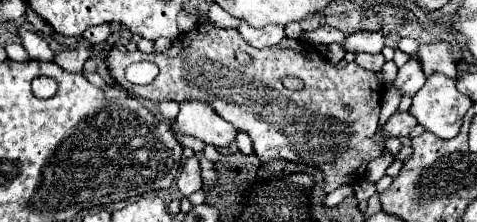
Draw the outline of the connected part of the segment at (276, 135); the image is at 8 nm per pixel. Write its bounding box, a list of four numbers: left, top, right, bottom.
[106,22,418,192]

